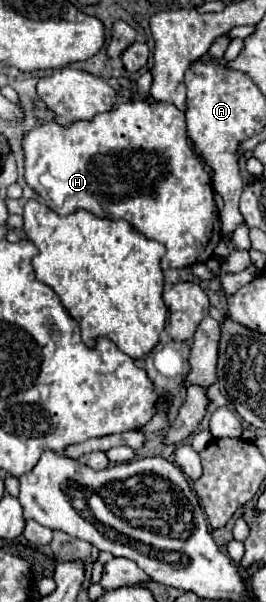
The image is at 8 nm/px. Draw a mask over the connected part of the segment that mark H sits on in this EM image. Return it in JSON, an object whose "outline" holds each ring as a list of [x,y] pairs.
{"outline":[[[138,98],[128,100],[110,112],[96,114],[92,120],[78,120],[66,126],[56,120],[48,120],[24,136],[22,148],[26,184],[33,190],[38,188],[38,184],[45,188],[47,194],[38,196],[42,196],[48,208],[56,214],[68,216],[76,210],[86,210],[98,218],[126,220],[148,240],[156,240],[166,246],[166,256],[160,260],[162,270],[188,268],[212,258],[222,234],[218,208],[210,176],[186,142],[184,114],[174,104],[148,104]]]}

